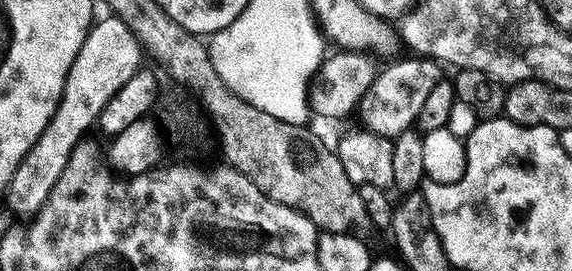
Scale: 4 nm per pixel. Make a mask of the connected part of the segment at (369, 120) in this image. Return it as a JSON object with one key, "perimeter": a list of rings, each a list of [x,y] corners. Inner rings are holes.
{"perimeter":[[[410,56],[408,60],[393,61],[385,70],[381,69],[370,84],[370,88],[362,96],[358,105],[358,114],[363,129],[373,134],[381,134],[384,138],[395,140],[403,130],[411,130],[416,125],[418,112],[422,112],[422,104],[430,93],[430,88],[441,81],[441,67],[431,58]]]}

